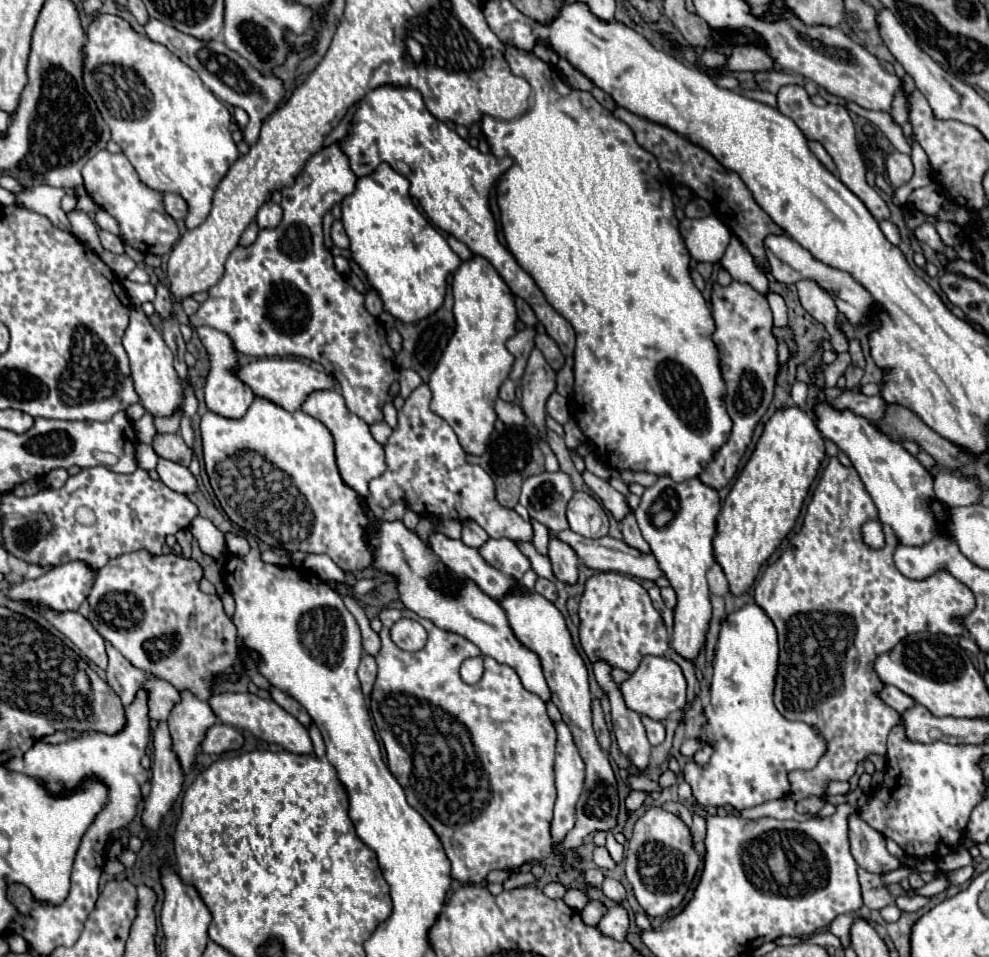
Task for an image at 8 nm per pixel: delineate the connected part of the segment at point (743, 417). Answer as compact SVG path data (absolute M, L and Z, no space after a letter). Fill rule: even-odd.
M733 281L729 287L713 285L711 293L713 303L713 319L715 319L715 335L713 341L719 349L721 371L727 383L727 411L733 419L733 431L729 441L719 449L717 457L705 467L699 475L703 485L713 489L723 489L737 471L737 465L751 441L753 429L759 419L765 415L775 389L777 375L777 339L773 337L773 317L769 303L763 295L759 295L751 285Z

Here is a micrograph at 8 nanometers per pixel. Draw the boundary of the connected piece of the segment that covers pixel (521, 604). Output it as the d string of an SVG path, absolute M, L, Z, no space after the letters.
M517 587L509 595L505 595L505 599L501 601L501 607L505 609L511 631L515 633L519 643L539 657L547 685L551 689L551 701L561 711L563 721L571 729L575 745L577 745L577 749L579 749L579 753L585 761L585 785L583 785L583 791L581 791L581 797L579 797L577 821L575 821L575 827L567 833L563 847L571 849L571 833L605 831L607 833L607 849L609 849L611 857L619 863L623 859L623 845L619 845L615 841L615 837L611 835L611 831L617 827L617 815L619 815L617 781L615 781L613 769L609 765L607 753L603 753L603 749L599 747L595 733L593 733L593 725L591 725L591 701L593 701L593 697L591 697L591 691L589 691L587 669L585 669L583 659L579 657L579 653L573 647L565 619L561 615L561 611L551 601L547 601L539 593L529 593L525 587Z

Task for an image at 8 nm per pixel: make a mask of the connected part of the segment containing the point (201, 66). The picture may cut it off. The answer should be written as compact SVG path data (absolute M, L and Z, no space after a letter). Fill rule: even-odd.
M149 17L149 21L145 23L145 33L149 39L165 45L185 65L189 65L219 101L229 103L233 107L241 107L249 113L249 125L245 127L245 141L249 145L253 145L259 137L259 129L261 129L263 121L279 107L279 103L285 95L283 83L271 75L261 75L259 71L251 69L243 57L239 57L237 53L227 49L221 41L199 41L199 39L185 35L173 27L167 27L165 23L161 23L153 17Z

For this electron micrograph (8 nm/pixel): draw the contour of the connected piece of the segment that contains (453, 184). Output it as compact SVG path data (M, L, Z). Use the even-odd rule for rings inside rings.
M389 85L377 87L361 99L361 107L351 121L351 133L341 139L341 147L349 157L351 169L357 177L373 173L375 167L383 161L389 163L393 169L397 167L397 171L401 171L403 165L409 167L407 173L401 171L411 183L409 193L421 203L433 225L463 241L473 255L485 257L497 269L501 279L509 285L513 295L521 297L531 305L539 323L545 327L547 335L559 345L561 353L565 357L573 355L573 327L547 303L535 281L517 265L509 249L503 247L497 239L495 219L489 209L489 191L493 183L501 177L501 173L505 173L513 165L509 157L497 159L491 153L481 153L473 149L443 121L435 119L427 111L419 91L411 87Z

